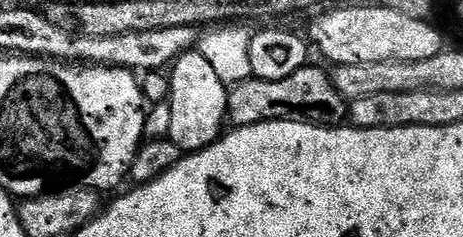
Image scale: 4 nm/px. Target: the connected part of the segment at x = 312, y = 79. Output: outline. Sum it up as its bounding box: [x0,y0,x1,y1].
[226,64,346,128]

